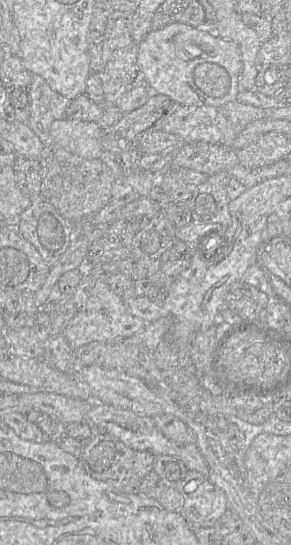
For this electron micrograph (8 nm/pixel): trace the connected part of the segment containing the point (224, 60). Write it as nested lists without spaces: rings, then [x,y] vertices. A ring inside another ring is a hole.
[[[172,23],[151,31],[138,45],[138,67],[143,82],[149,88],[149,97],[166,95],[176,105],[213,106],[235,101],[239,93],[238,78],[242,68],[241,51],[235,42],[219,37],[209,28],[195,28],[182,23]]]

